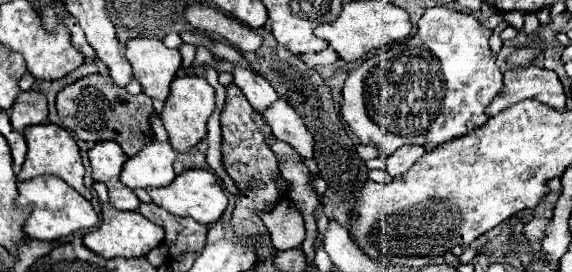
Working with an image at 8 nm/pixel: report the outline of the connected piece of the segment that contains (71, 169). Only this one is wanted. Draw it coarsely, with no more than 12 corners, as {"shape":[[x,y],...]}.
{"shape":[[56,124],[24,130],[18,180],[52,174],[92,200],[74,138]]}

